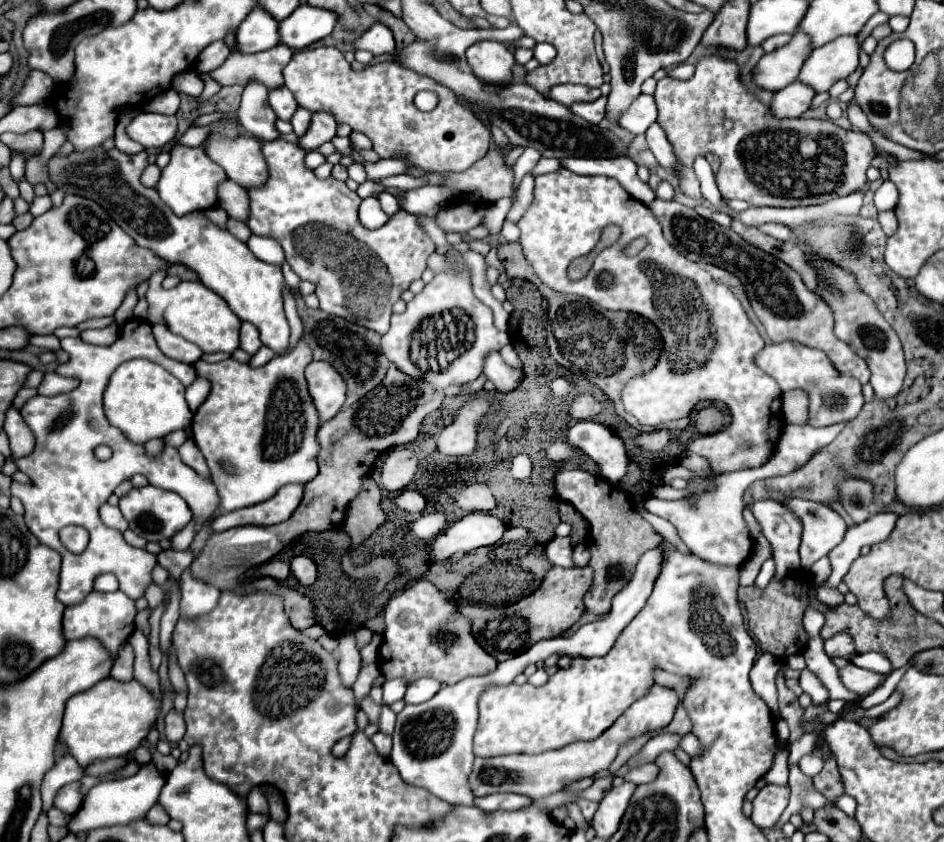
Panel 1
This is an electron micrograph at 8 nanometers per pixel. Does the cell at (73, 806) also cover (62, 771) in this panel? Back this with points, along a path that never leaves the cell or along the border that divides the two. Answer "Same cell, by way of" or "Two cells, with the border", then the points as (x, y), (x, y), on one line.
Two cells, with the border (54, 806), (54, 798), (56, 798), (56, 794), (60, 792), (60, 790), (62, 790), (62, 788), (65, 785), (68, 785), (69, 783), (79, 782)

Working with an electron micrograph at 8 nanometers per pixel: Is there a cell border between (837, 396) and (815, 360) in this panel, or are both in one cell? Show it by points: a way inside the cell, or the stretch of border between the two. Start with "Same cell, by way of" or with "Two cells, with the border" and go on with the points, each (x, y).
Same cell, by way of (824, 379)

